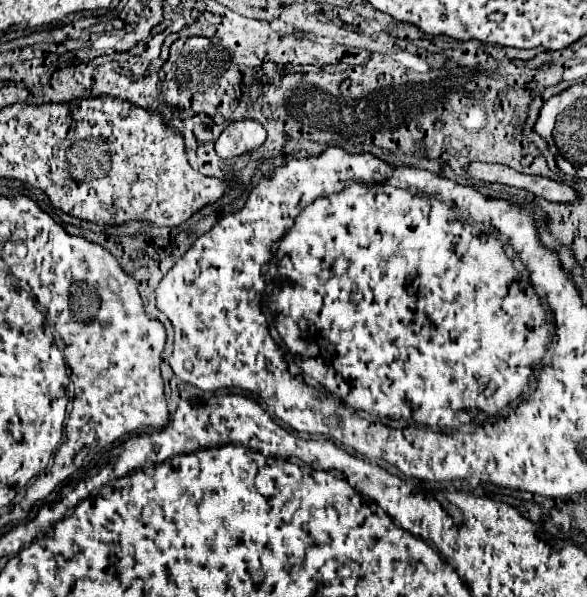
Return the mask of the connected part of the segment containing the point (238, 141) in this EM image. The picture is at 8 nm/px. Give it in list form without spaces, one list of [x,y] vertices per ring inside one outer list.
[[[253,119],[233,121],[225,127],[221,137],[215,143],[219,157],[239,157],[251,149],[257,149],[265,143],[265,129]]]

